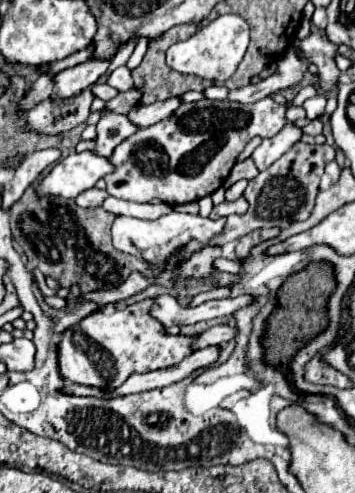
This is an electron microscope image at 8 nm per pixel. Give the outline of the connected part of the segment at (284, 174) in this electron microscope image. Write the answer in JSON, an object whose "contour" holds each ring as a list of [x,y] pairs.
{"contour":[[[296,142],[286,154],[282,154],[272,166],[262,170],[256,178],[252,178],[244,190],[244,198],[248,200],[250,208],[242,216],[228,216],[226,228],[222,234],[218,234],[212,244],[228,244],[232,240],[238,240],[252,230],[258,228],[272,228],[272,226],[282,226],[284,222],[290,222],[294,212],[296,212],[296,202],[298,202],[298,220],[304,220],[310,216],[314,208],[314,198],[318,194],[318,184],[324,174],[326,160],[334,160],[336,150],[330,144],[304,144]]]}

